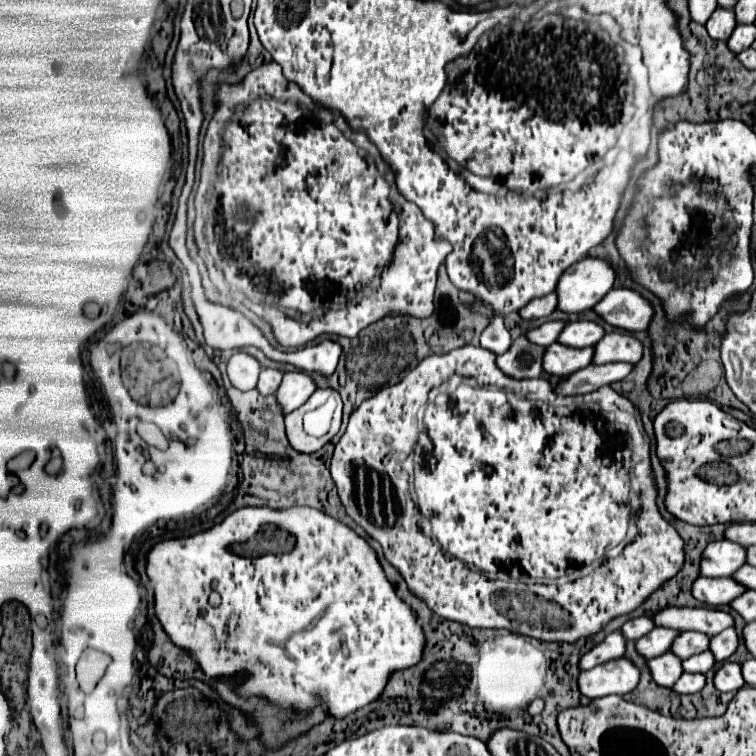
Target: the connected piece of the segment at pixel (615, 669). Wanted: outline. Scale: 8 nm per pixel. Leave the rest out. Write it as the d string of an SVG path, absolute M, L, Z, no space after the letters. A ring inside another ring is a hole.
M625 658L611 660L607 664L599 664L591 670L579 672L577 686L579 692L591 700L609 696L609 694L627 694L639 682L639 670Z

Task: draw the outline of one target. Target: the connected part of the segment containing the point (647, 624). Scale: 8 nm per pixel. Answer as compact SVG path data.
M641 616L641 618L633 618L633 620L625 622L621 626L621 632L623 632L625 640L637 640L637 638L645 636L647 632L651 632L653 628L655 628L653 620L649 616Z

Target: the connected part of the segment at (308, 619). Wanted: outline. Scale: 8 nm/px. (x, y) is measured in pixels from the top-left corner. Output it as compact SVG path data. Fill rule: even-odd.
M267 506L237 508L221 524L215 524L213 528L209 528L205 532L157 542L147 554L145 572L147 572L147 576L153 584L153 590L155 590L155 616L161 622L165 634L171 638L171 642L175 642L177 648L189 650L193 654L195 662L199 664L199 668L213 680L223 680L223 676L227 676L227 672L233 672L235 676L245 674L243 682L233 686L235 694L241 696L241 698L261 696L269 704L275 704L281 710L293 710L295 714L309 714L315 706L325 706L329 716L347 718L349 714L357 712L359 708L379 700L393 672L413 668L415 664L419 664L419 660L423 660L423 648L425 648L423 628L419 626L413 608L409 604L405 604L395 594L393 584L385 578L385 572L383 572L383 568L377 560L375 550L369 546L367 540L363 540L347 524L343 524L343 522L339 522L339 520L331 518L329 514L325 514L321 510L315 510L315 508L307 508L307 506L294 506L287 508L287 510L273 510L273 508L267 508ZM263 524L273 524L273 526L279 526L279 528L287 530L295 538L293 550L283 552L283 554L263 554L263 556L255 556L255 558L239 556L239 554L229 550L231 544L249 542L261 530Z

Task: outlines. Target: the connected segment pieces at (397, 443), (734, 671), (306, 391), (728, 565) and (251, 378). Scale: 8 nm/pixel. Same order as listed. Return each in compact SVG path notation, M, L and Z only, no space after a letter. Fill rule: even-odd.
M463 346L463 348L457 348L457 350L453 350L453 352L449 352L449 354L443 354L443 356L427 356L427 358L425 358L425 360L423 360L423 362L421 362L421 364L419 364L419 366L417 366L417 368L413 368L413 370L411 370L411 372L409 372L409 374L407 374L407 376L405 376L405 378L403 378L403 380L401 380L401 382L399 382L399 384L395 384L395 386L389 386L389 388L383 388L383 390L379 390L379 392L377 392L377 394L375 394L375 396L373 396L373 398L369 398L369 400L365 400L365 402L363 402L363 404L361 404L361 406L359 406L359 408L357 408L357 410L355 410L355 412L353 412L353 414L351 414L351 418L349 418L349 424L347 424L347 430L345 430L345 434L343 434L343 436L341 436L341 440L339 440L339 444L337 444L337 446L335 446L335 452L333 452L333 458L331 458L331 476L333 476L333 480L335 480L335 484L337 484L337 490L339 490L339 498L341 498L341 504L343 504L343 506L345 506L345 512L347 512L347 514L349 514L349 516L351 516L351 518L353 518L353 520L355 520L355 522L357 522L357 524L359 524L359 526L361 526L361 528L363 528L363 530L365 530L365 532L367 532L367 534L369 534L369 536L371 536L371 538L373 538L373 540L377 540L377 542L379 542L379 544L381 544L381 548L383 548L383 552L385 552L385 558L387 558L387 560L389 560L389 562L391 562L391 564L393 564L393 566L395 566L395 568L397 568L397 570L399 570L399 572L401 572L401 576L403 576L403 578L405 578L405 582L407 582L407 586L409 586L409 590L411 590L411 592L413 592L413 594L415 594L415 596L419 596L419 598L423 598L423 600L425 600L425 602L427 602L427 606L429 606L429 608L431 608L431 610L433 610L433 612L435 612L435 614L437 614L437 616L441 616L441 618L447 618L447 620L453 620L453 622L459 622L459 624L465 624L465 626L469 626L469 628L505 628L505 630L511 630L511 632L517 632L517 634L523 634L523 636L531 636L531 638L537 638L537 640L545 640L545 642L575 642L575 640L579 640L579 638L583 638L583 636L591 636L591 634L597 634L597 632L599 632L599 630L601 630L601 628L603 628L603 626L605 626L605 624L607 624L607 622L609 622L609 620L613 620L613 618L617 618L617 616L621 616L621 614L629 614L629 612L633 612L633 610L635 610L635 608L637 608L637 606L641 606L641 604L643 604L643 602L645 602L645 600L647 600L647 598L649 598L649 596L651 596L651 594L653 594L653 592L655 592L655 590L657 590L657 588L659 588L659 586L661 586L661 584L663 584L663 582L665 582L665 580L669 580L669 578L673 578L673 576L675 576L675 574L677 574L677 572L679 572L679 568L681 568L681 566L683 566L683 558L685 558L685 552L683 552L683 540L681 540L681 536L679 536L679 534L677 534L677 532L675 532L675 528L673 528L673 526L671 526L671 524L667 524L667 522L665 522L665 520L663 520L663 518L661 518L661 516L659 516L659 512L657 512L657 506L655 506L655 496L657 496L657 488L656 488L656 487L657 487L657 486L656 486L656 482L655 482L655 479L654 479L654 477L653 477L653 475L652 475L652 468L651 468L651 461L650 461L650 451L649 451L649 448L647 448L647 446L649 446L649 440L647 440L647 434L646 434L646 432L645 432L645 430L644 430L644 428L643 428L643 423L642 423L642 421L640 421L640 420L639 420L639 417L640 417L640 413L639 413L639 411L638 411L638 408L637 408L637 407L636 407L636 406L633 406L633 404L631 404L631 402L629 402L629 400L625 400L625 398L623 398L623 396L619 396L619 394L615 394L615 392L613 392L613 390L611 390L611 388L609 388L609 386L605 386L605 388L601 388L601 390L597 390L597 392L591 392L591 394L585 394L585 396L569 396L569 398L557 398L557 394L556 394L556 393L555 393L555 391L554 391L554 385L553 385L553 384L552 384L552 383L551 383L551 382L550 382L550 381L549 381L549 380L548 380L548 379L546 379L546 378L534 378L534 379L525 379L525 380L521 380L521 382L515 382L515 380L511 380L511 378L507 378L507 376L505 376L505 374L501 374L501 372L499 372L499 370L497 370L497 366L495 366L495 354L493 354L493 352L489 352L489 350L485 350L485 348L475 348L475 346ZM435 384L441 384L441 386L444 386L444 388L443 388L443 390L444 390L444 392L441 392L441 394L439 394L439 398L435 398L435 400L447 400L447 406L431 406L431 404L427 404L427 400L429 400L429 392L431 392L431 388L435 388ZM513 394L519 394L519 396L523 396L523 394L525 394L525 396L523 396L523 400L521 400L521 402L515 402L515 406L517 406L517 408L513 408L513 404L511 404L511 406L509 406L509 398L511 398L511 396L513 396ZM379 404L415 404L415 408L413 408L413 410L405 410L405 412L403 412L403 410L401 410L401 412L395 412L395 420L397 420L397 418L399 418L399 420L401 420L401 422L403 422L403 424L401 424L401 428L397 428L397 424L395 424L395 426L393 426L393 428L391 428L391 430L387 430L387 438L385 438L385 440L383 440L383 438L381 438L381 430L377 430L377 426L381 426L381 410L383 410L383 408L381 408L381 406L379 406ZM425 404L427 404L427 410L425 410L425 418L423 418L423 426L425 426L425 430L423 430L423 432L419 432L419 428L417 428L417 412L419 412L419 410L417 410L417 408L421 408L421 406L425 406ZM600 408L601 408L601 409L603 409L603 410L605 410L605 411L613 411L613 412L615 412L615 418L614 418L614 420L613 420L613 421L611 421L611 422L609 422L609 423L608 423L608 429L609 429L609 430L607 430L607 424L605 424L605 420L607 420L607 418L605 418L605 416L603 416L603 411L601 411L601 409L600 409ZM613 432L614 432L614 433L616 433L616 434L621 434L621 436L625 436L625 440L627 440L627 446L629 446L629 448L631 448L631 452L633 452L633 467L632 467L632 469L631 469L631 472L630 472L630 478L631 478L631 486L633 486L633 488L637 488L637 494L639 494L639 496L638 496L638 495L637 495L637 494L635 494L635 493L634 493L634 492L632 492L632 490L631 490L631 486L630 486L630 484L629 484L629 474L627 474L627 472L629 472L629 468L631 468L631 452L629 452L629 450L627 450L627 448L625 448L625 444L619 444L619 442L617 442L617 436L615 436L615 434L612 434L612 433L613 433ZM409 454L413 454L413 456L415 456L415 492L417 492L417 508L419 508L419 512L421 512L421 514L425 514L425 512L427 512L427 514L429 514L429 520L431 520L431 526L433 526L433 528L431 528L431 530L433 530L433 538L427 538L427 536L423 536L423 532L421 532L421 526L419 526L419 520L421 520L421 516L419 516L419 512L415 512L415 504L413 504L413 500L411 500L411 494L409 494L409 492L403 492L403 496L399 496L399 520L395 520L395 524L387 524L387 518L385 518L385 514L383 514L383 512L379 512L379 502L383 502L383 498L379 498L379 496L377 496L377 494L373 494L373 504L369 504L369 502L367 502L367 500L365 500L365 496L363 496L363 494L361 494L361 492L365 492L365 490L367 490L367 488L365 488L365 486L367 486L367 484L365 484L365 482L367 482L367 478L363 478L363 476L367 476L367 472L405 472L405 470L403 470L403 468L399 468L399 470L395 470L395 468L391 468L391 464L397 464L397 466L399 466L399 464L401 464L401 462L403 462L403 458L405 458L405 456L409 456ZM459 460L471 460L471 466L469 466L469 468L461 468L461 470L463 470L463 472L459 472ZM642 504L643 504L643 516L639 516L639 530L638 530L638 528L637 528L637 526L636 526L636 524L635 524L635 520L636 520L636 516L637 516L637 513L638 513L638 512L637 512L637 511L639 511L639 510L640 510L640 509L641 509L641 506L642 506Z
M723 662L723 666L713 676L713 684L719 692L737 692L739 688L745 686L741 666L735 662Z
M289 372L283 376L283 382L277 390L277 404L281 414L287 416L289 412L297 410L307 402L307 398L315 392L315 382L305 372Z
M713 540L703 550L699 568L701 576L731 576L737 568L745 564L745 548L739 544L733 544L729 540Z
M235 352L227 362L227 376L231 384L243 392L255 388L259 372L261 372L259 362L245 352Z

